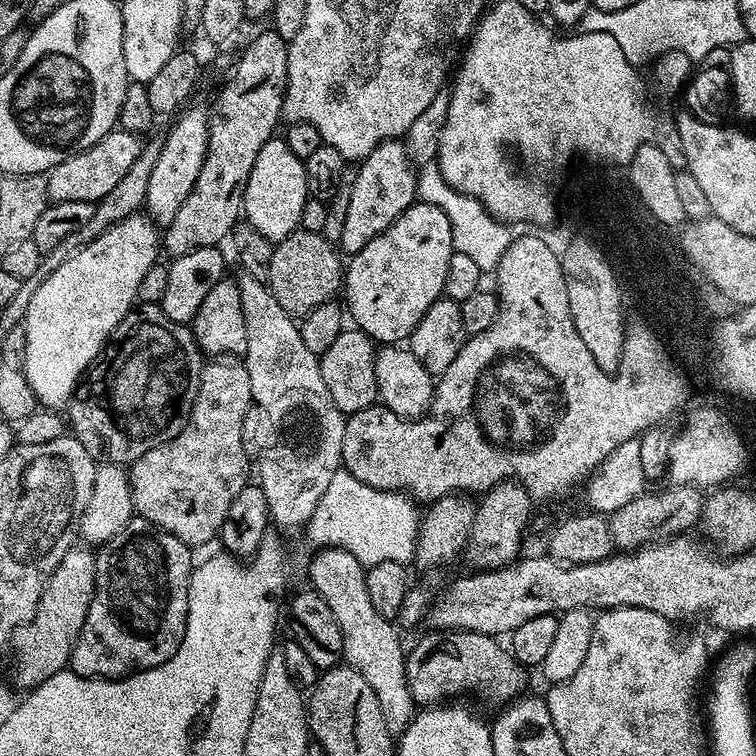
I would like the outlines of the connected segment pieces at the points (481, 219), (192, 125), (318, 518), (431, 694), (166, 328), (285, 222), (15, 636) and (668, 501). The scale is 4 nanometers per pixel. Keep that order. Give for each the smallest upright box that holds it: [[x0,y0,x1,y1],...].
[[417,161,512,272],[143,107,210,230],[306,470,422,566],[404,630,525,706],[66,304,202,465],[243,138,309,240],[12,546,96,689],[608,484,705,550]]

